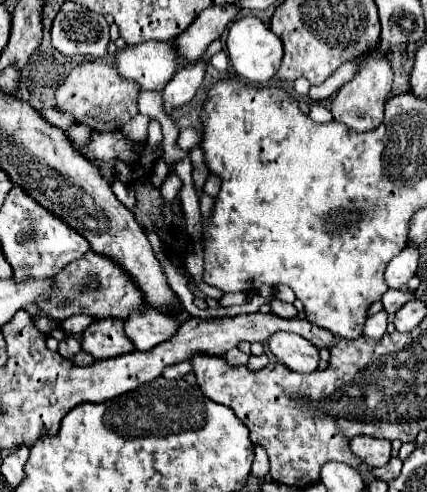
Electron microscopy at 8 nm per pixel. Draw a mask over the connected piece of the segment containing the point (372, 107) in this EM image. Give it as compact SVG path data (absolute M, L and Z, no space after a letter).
M368 59L366 65L356 75L356 79L352 79L344 87L340 87L340 91L334 95L332 107L330 107L334 121L344 123L348 129L352 129L356 133L366 133L366 131L376 129L384 119L384 103L386 103L390 87L392 87L392 77L394 77L394 73L392 73L388 59Z

